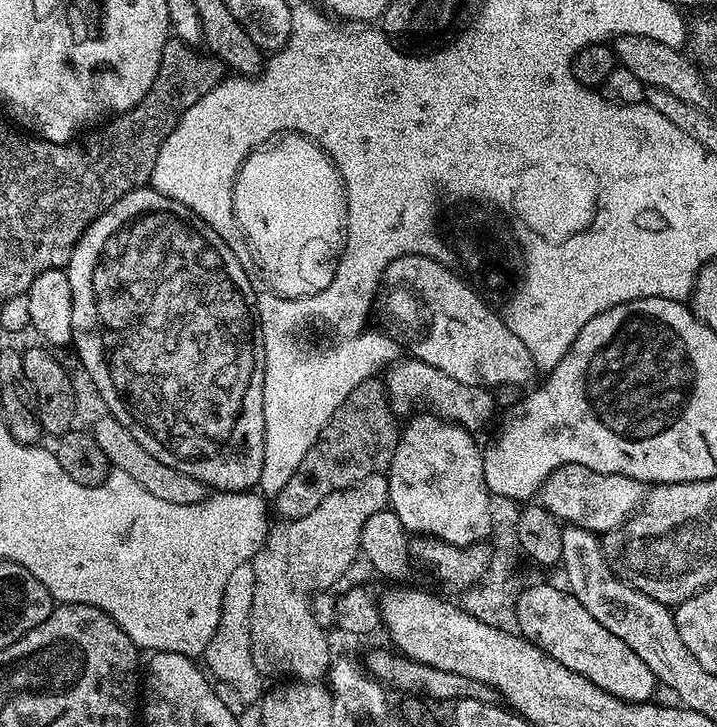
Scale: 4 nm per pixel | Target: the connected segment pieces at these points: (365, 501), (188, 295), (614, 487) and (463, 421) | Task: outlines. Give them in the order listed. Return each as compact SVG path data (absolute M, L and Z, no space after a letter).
M381 474L378 476L371 476L370 478L366 478L363 482L361 482L358 486L354 486L353 488L347 488L346 490L338 490L334 494L330 494L330 498L326 498L322 503L317 506L314 510L310 510L310 514L306 514L306 518L298 518L297 520L290 520L287 522L280 522L269 531L267 540L264 541L263 546L258 550L258 554L256 557L250 562L252 565L252 569L254 570L254 574L256 575L256 581L254 582L254 606L252 607L252 617L250 618L250 638L252 639L252 653L254 654L254 666L258 666L258 670L260 671L261 676L265 678L271 678L271 676L284 676L280 678L287 678L289 681L292 682L320 682L327 677L328 674L328 665L332 663L334 659L334 652L331 652L328 649L328 636L329 633L322 627L318 626L318 622L314 622L314 614L312 613L312 596L315 592L321 590L328 590L331 589L333 586L332 584L336 584L339 582L340 579L344 576L344 571L347 570L348 567L351 566L352 563L355 562L356 556L358 560L358 553L360 552L360 539L362 538L362 526L366 526L366 518L370 518L370 514L378 514L379 512L385 511L389 507L388 503L388 477L387 475Z
M145 186L138 190L130 190L130 194L118 198L118 202L114 202L114 206L110 206L110 210L102 213L81 234L79 242L72 247L72 256L68 259L66 271L72 295L72 344L74 349L76 348L77 354L80 355L80 364L88 371L88 376L92 379L97 394L104 399L104 404L108 407L105 409L111 416L118 418L118 422L122 422L122 426L126 426L126 430L130 430L130 434L134 434L134 438L138 438L138 442L142 442L142 446L146 446L146 450L150 450L150 454L154 454L154 458L158 458L158 462L166 462L166 466L174 466L174 470L182 470L182 474L190 474L190 478L198 478L207 489L216 492L247 492L259 485L264 461L264 339L260 329L260 315L256 309L256 295L252 289L253 279L246 274L244 261L238 255L237 249L235 247L232 249L227 244L228 242L225 237L219 236L205 220L198 218L198 214L194 214L189 208L182 206L182 202L157 192L151 186Z
M567 464L546 478L538 493L539 503L564 524L573 524L597 534L621 528L640 506L646 495L645 485L622 474L605 474L581 464Z
M401 358L387 365L382 383L388 390L388 401L393 412L400 418L424 409L439 416L441 420L451 420L469 430L477 430L486 427L492 420L492 412L497 411L492 393L487 387L458 382L450 378L450 374L442 374L442 370L415 358Z

